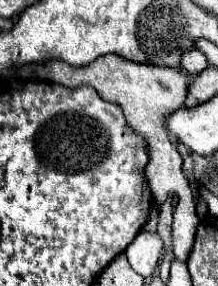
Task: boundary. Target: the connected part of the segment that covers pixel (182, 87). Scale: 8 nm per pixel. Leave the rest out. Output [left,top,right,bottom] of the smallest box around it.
[16,55,200,261]

